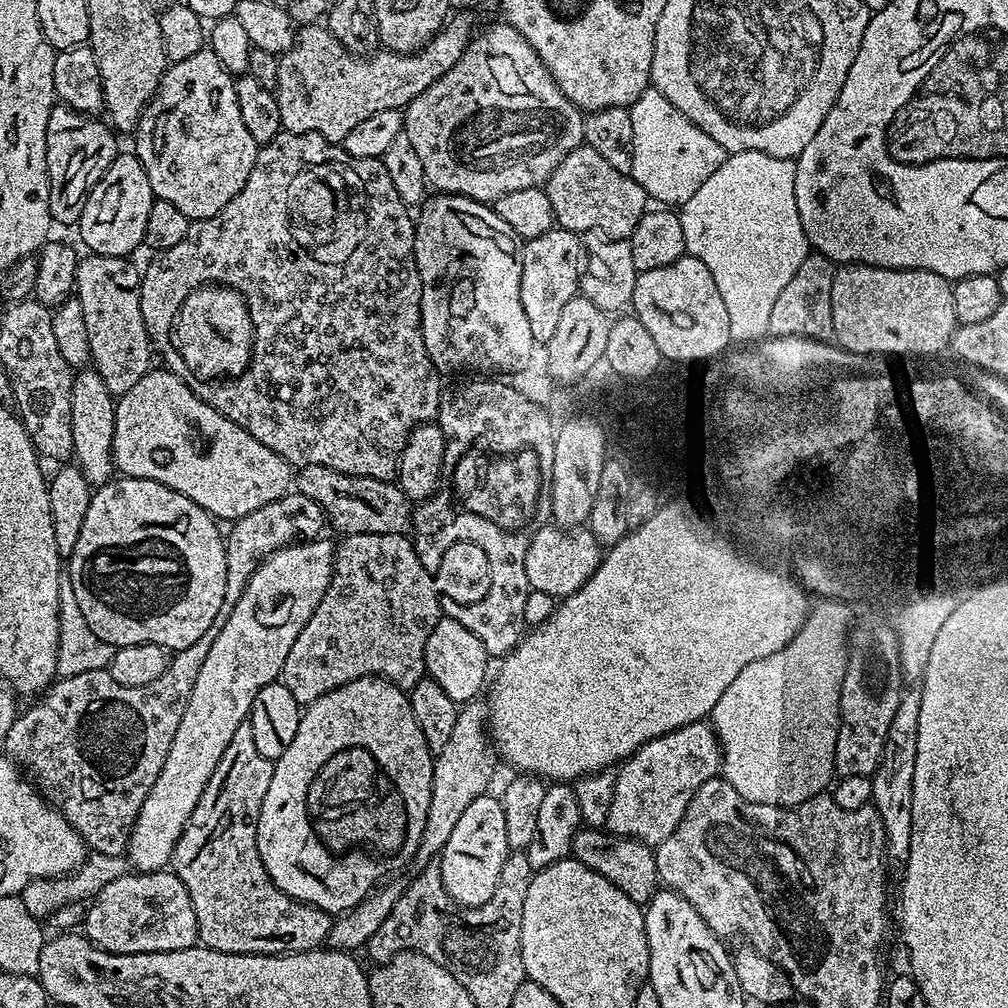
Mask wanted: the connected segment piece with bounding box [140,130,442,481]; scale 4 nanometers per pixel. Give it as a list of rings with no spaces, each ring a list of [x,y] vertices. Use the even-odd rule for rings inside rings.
[[[282,130],[269,144],[263,145],[257,151],[256,161],[250,170],[250,178],[246,178],[246,186],[242,186],[242,190],[238,190],[238,194],[234,194],[234,198],[230,198],[230,202],[226,202],[226,206],[222,206],[222,210],[218,214],[214,214],[208,220],[191,221],[188,226],[188,233],[182,238],[182,242],[179,242],[172,249],[166,249],[159,254],[153,255],[152,257],[154,258],[149,262],[148,269],[146,267],[143,269],[140,278],[140,305],[142,306],[142,318],[146,322],[146,330],[152,333],[158,326],[158,309],[156,303],[152,300],[154,290],[156,292],[168,292],[171,288],[174,288],[186,295],[190,295],[192,291],[201,285],[224,285],[226,288],[232,288],[234,291],[239,292],[244,298],[245,306],[248,307],[249,318],[252,323],[252,352],[280,352],[280,356],[288,356],[288,360],[304,360],[304,364],[308,364],[308,376],[312,376],[312,440],[316,440],[316,448],[312,448],[312,452],[308,452],[308,464],[326,466],[330,470],[338,470],[342,474],[350,474],[351,476],[365,476],[366,478],[395,481],[400,467],[400,455],[408,442],[409,434],[415,428],[420,427],[421,424],[435,421],[439,417],[442,399],[442,391],[440,392],[441,373],[426,354],[426,342],[422,338],[422,314],[420,313],[422,282],[416,265],[416,225],[413,213],[408,212],[411,212],[409,205],[402,202],[398,190],[394,188],[394,182],[390,182],[390,174],[386,174],[383,159],[371,160],[370,158],[352,156],[349,152],[345,152],[343,147],[334,146],[333,141],[327,140],[324,136],[319,136],[317,132],[285,132]]]

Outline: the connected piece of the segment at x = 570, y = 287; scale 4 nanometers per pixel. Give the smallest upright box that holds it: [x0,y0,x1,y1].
[520,226,585,345]

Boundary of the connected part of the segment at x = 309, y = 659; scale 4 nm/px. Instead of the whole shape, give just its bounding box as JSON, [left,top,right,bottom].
[282,532,442,706]

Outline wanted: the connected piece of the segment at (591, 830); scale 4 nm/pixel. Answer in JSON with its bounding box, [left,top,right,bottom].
[571,826,658,905]

